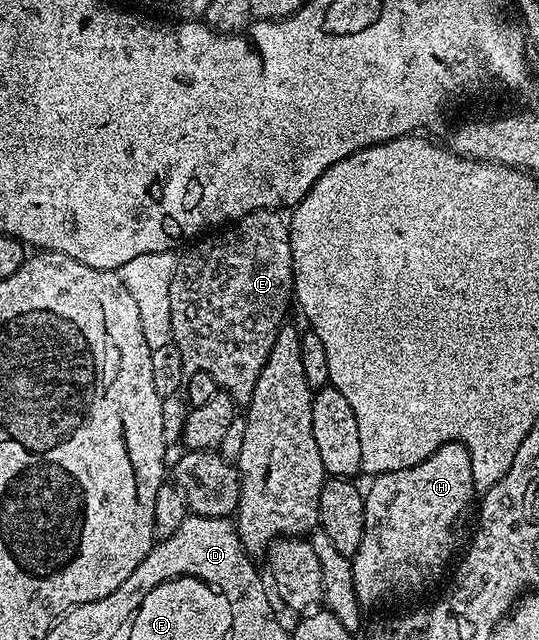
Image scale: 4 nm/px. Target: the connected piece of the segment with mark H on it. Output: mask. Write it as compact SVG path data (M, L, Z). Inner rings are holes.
M459 442L441 444L422 462L406 470L382 474L371 483L364 492L366 526L362 546L358 546L355 556L351 557L356 603L361 606L380 604L391 596L404 596L407 592L420 592L444 567L447 569L465 539L464 523L468 520L468 511L474 508L472 492L477 491L468 447Z

